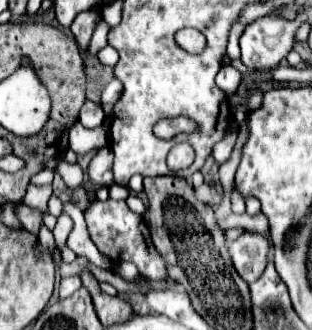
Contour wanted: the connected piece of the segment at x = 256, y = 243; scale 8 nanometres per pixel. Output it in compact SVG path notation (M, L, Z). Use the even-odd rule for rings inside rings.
M246 232L238 240L234 240L230 246L230 256L232 256L234 268L248 284L256 282L262 276L262 272L266 270L266 264L268 264L268 254L270 254L268 238L250 234L250 232Z

